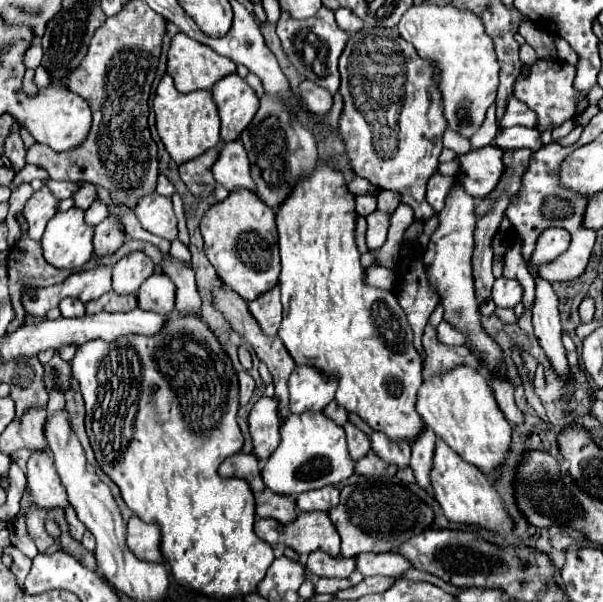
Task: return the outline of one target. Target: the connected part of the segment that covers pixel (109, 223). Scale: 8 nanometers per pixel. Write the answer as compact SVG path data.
M107 216L103 222L99 222L99 226L95 226L95 254L99 256L107 256L113 254L121 244L125 242L125 234L119 228L119 222L111 216Z

